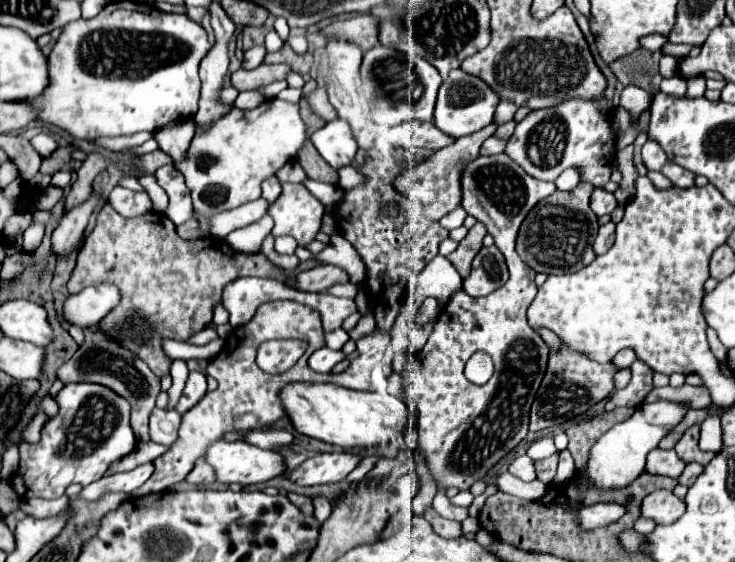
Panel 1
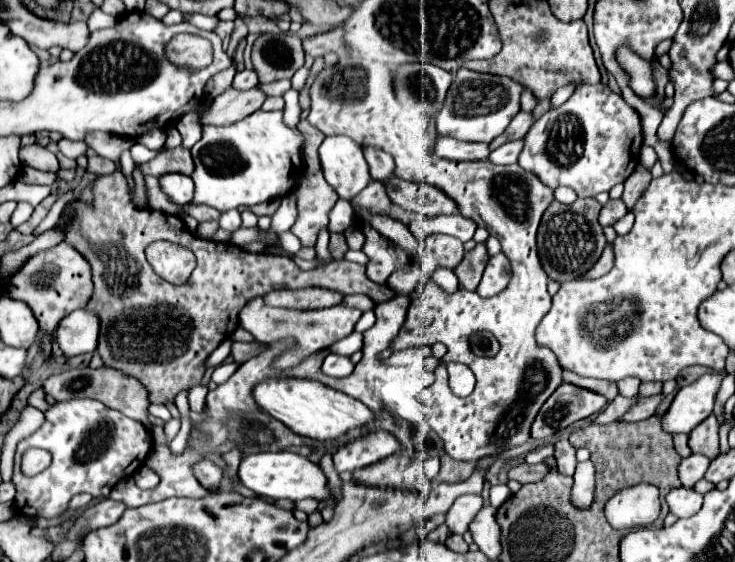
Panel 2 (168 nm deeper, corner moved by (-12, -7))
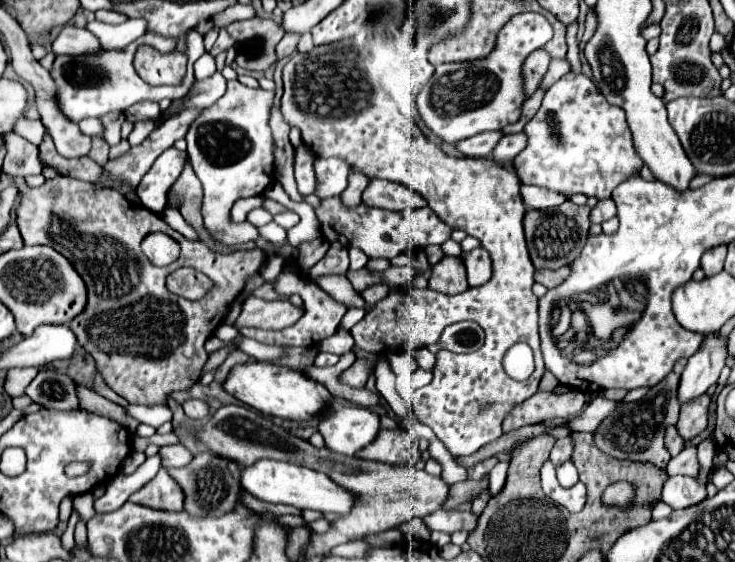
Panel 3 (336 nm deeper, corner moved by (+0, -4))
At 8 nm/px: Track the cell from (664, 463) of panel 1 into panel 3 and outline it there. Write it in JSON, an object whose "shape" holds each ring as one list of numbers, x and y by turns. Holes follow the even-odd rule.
{"shape":[[692,445,684,447,684,451,680,451,676,457,672,457,668,461,668,467,666,467,670,477,672,475,696,477,698,469,700,469,700,465,698,465,698,459,696,459,696,447,692,447]]}

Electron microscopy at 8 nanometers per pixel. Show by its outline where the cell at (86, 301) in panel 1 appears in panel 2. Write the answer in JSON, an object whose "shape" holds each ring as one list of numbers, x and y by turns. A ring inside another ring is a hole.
{"shape":[[76,310,68,314,56,330,56,342,66,358,80,356,86,352,96,350,96,338,98,338,100,320,96,320,94,312]]}

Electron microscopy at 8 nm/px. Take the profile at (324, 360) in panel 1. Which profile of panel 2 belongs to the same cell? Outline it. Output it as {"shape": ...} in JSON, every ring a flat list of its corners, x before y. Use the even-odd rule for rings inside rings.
{"shape":[[328,354,322,364,322,372,328,376,334,376,334,378,350,376,352,370,354,370,352,360,348,356,340,356,340,354]]}

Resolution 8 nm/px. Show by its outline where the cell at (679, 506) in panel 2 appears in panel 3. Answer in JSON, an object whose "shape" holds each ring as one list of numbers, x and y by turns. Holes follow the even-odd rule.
{"shape":[[670,477,662,489,662,501,672,509,684,509,700,503,706,497,706,487,698,485,692,477]]}

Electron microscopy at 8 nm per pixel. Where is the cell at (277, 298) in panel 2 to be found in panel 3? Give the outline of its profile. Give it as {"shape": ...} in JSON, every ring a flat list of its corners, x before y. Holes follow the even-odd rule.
{"shape":[[250,295,242,305,242,313,236,319,236,327,246,325,260,329,284,329,294,325,302,313,304,309,292,305,288,299,266,301]]}

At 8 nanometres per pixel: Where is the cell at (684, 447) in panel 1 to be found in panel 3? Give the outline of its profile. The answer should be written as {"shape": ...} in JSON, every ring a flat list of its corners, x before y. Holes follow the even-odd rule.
{"shape":[[700,395,692,403,682,405,676,429,684,441,690,441,690,439,694,439,706,431,706,427,708,427,708,405,710,405,708,395]]}

